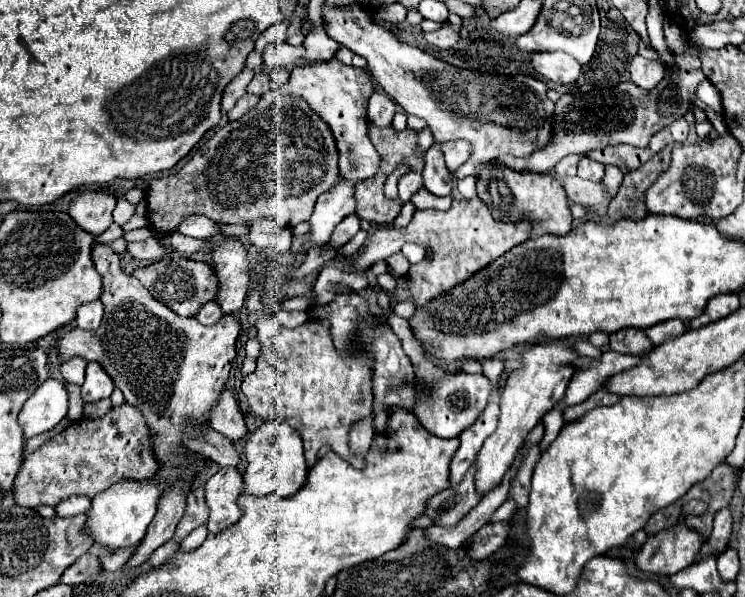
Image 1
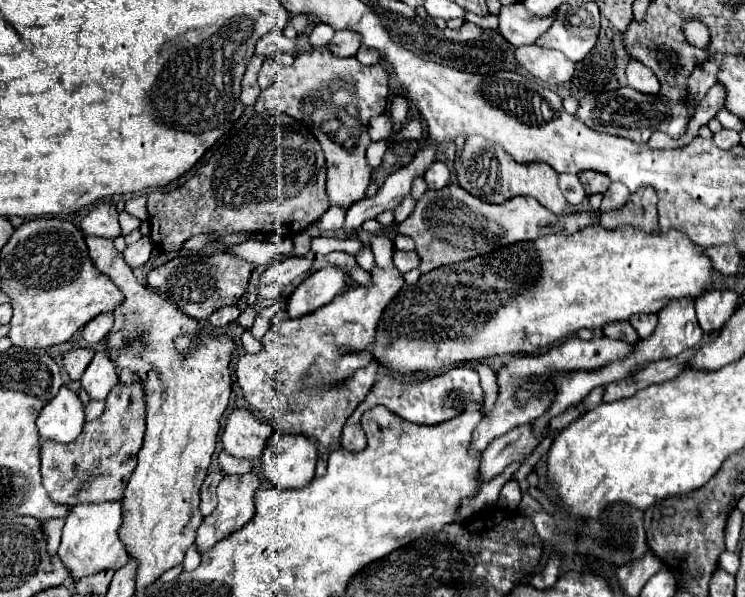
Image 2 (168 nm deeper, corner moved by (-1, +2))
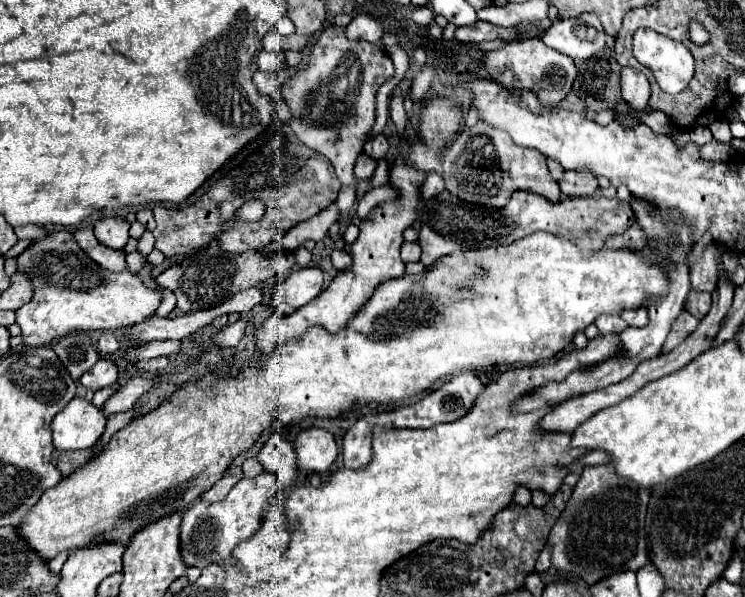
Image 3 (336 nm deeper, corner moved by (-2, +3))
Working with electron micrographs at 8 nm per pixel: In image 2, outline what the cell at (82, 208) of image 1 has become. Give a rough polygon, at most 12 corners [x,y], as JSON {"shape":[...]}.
{"shape":[[112,202],[94,206],[80,222],[84,234],[116,238],[118,212]]}

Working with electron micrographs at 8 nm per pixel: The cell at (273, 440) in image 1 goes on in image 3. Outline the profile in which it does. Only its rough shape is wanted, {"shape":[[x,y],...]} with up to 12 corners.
{"shape":[[321,427],[295,437],[299,469],[325,473],[337,459],[335,437]]}

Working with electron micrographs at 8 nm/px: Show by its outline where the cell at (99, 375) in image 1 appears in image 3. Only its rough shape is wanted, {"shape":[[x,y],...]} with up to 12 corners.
{"shape":[[99,359],[79,381],[85,389],[99,391],[117,383],[117,367]]}

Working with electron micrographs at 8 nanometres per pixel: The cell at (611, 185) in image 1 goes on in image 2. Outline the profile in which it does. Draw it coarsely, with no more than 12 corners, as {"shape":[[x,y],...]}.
{"shape":[[458,184],[428,190],[398,224],[418,270],[554,232],[572,234],[630,196],[600,212],[554,216],[534,198],[498,206]]}

